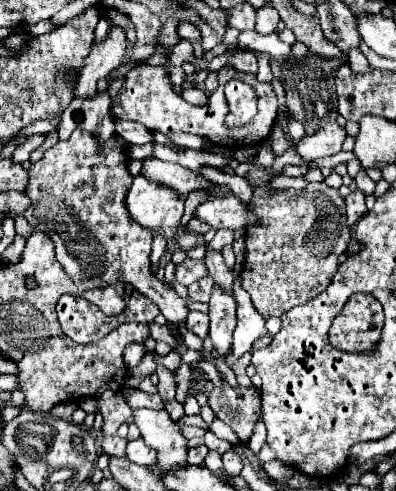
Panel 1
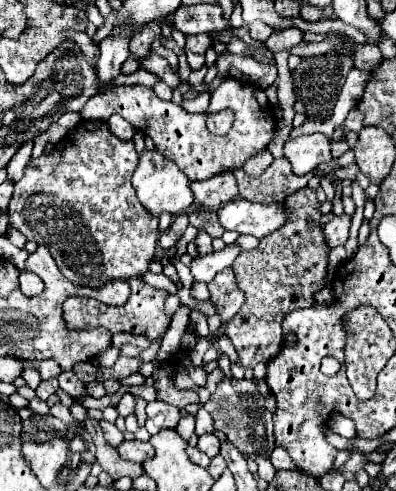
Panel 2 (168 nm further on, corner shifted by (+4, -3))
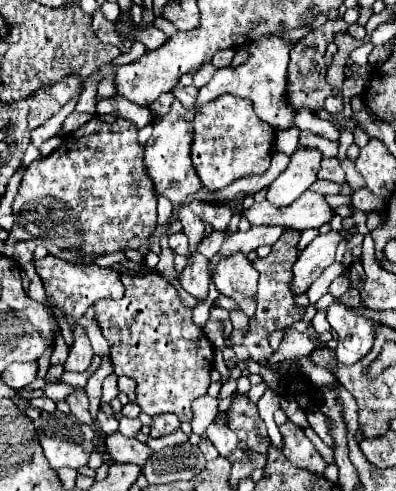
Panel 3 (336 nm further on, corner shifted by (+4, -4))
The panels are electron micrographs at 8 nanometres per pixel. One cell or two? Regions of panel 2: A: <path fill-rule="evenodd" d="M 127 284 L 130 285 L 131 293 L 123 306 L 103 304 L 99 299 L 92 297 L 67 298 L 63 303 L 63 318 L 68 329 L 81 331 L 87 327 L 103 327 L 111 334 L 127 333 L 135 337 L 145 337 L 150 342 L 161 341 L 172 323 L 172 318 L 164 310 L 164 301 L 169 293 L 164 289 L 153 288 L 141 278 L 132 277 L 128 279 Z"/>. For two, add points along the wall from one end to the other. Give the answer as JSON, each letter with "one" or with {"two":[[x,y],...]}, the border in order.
{"A":"one"}

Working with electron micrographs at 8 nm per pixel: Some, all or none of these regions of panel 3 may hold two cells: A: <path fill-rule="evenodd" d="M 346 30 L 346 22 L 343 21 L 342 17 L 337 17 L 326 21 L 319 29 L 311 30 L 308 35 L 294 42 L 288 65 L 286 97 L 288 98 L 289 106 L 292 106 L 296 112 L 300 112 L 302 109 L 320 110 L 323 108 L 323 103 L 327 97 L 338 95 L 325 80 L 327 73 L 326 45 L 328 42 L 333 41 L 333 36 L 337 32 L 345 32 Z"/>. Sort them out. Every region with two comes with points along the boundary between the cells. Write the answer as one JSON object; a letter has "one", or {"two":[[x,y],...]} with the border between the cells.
{"A":"one"}

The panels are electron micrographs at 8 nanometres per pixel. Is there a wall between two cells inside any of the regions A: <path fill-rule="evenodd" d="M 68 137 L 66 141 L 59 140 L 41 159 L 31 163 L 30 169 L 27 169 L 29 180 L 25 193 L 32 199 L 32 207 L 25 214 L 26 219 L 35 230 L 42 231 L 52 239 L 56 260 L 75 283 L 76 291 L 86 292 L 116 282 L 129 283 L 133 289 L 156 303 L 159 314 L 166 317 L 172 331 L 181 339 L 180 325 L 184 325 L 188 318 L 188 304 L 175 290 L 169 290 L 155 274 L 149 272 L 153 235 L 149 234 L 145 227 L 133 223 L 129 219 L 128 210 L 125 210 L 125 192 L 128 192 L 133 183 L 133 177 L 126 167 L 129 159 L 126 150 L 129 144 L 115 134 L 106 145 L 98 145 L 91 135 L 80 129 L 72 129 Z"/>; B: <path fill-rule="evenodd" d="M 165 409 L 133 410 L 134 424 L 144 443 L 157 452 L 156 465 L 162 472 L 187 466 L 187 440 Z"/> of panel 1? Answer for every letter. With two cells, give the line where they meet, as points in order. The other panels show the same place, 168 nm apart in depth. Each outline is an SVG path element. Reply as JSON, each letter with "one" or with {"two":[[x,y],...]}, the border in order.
{"A":"one","B":"one"}

